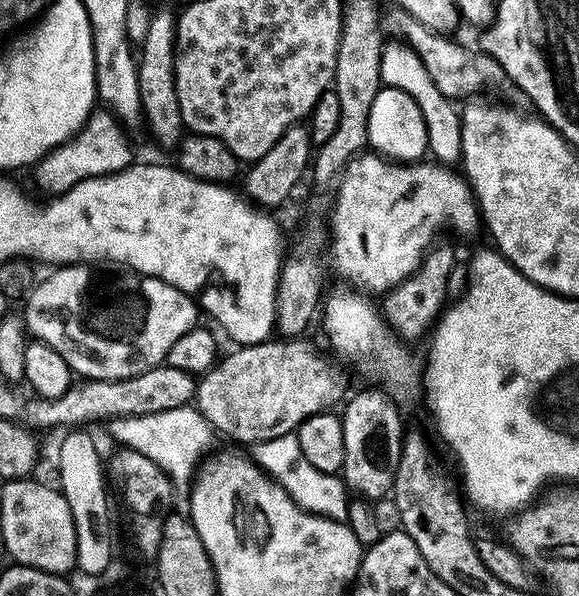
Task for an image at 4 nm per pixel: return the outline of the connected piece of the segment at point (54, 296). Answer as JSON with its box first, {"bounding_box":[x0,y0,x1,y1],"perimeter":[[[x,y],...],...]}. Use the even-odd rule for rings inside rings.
{"bounding_box":[23,264,198,380],"perimeter":[[[83,264],[54,267],[46,280],[36,281],[23,304],[26,333],[59,350],[78,377],[122,380],[160,368],[175,342],[198,327],[198,301],[180,292],[176,283],[154,276],[142,279],[132,270],[93,271]]]}

